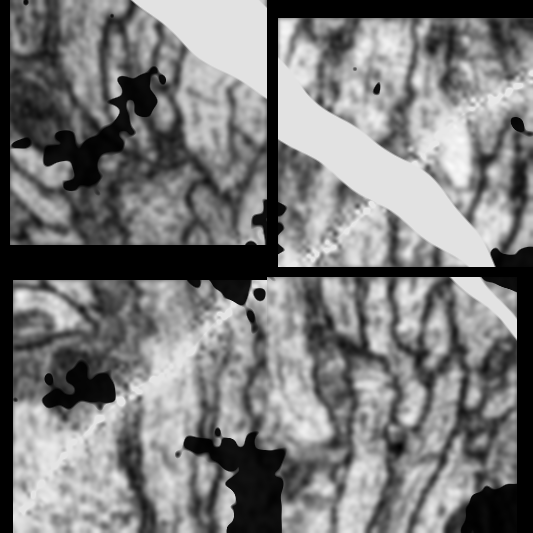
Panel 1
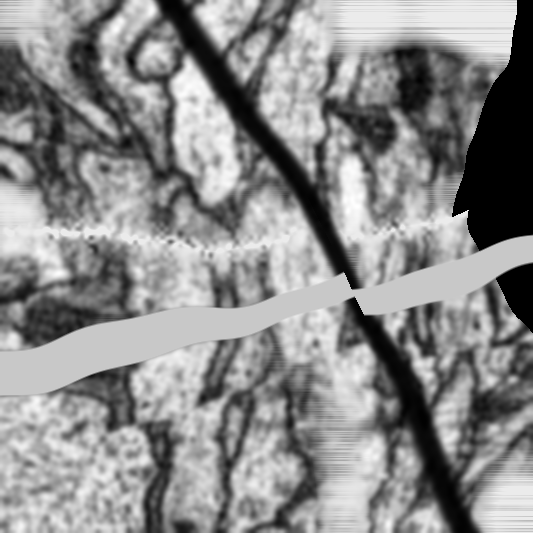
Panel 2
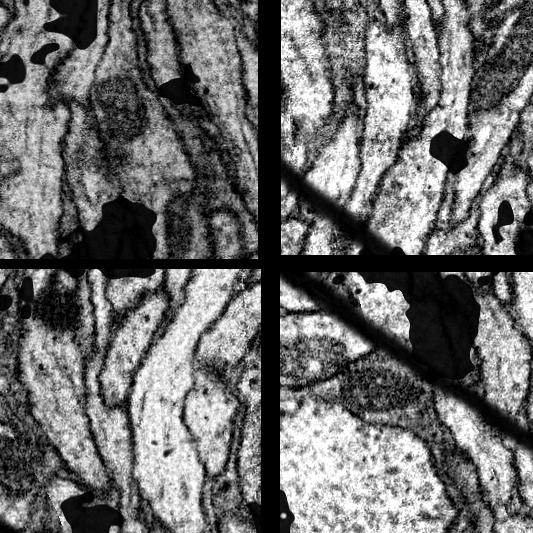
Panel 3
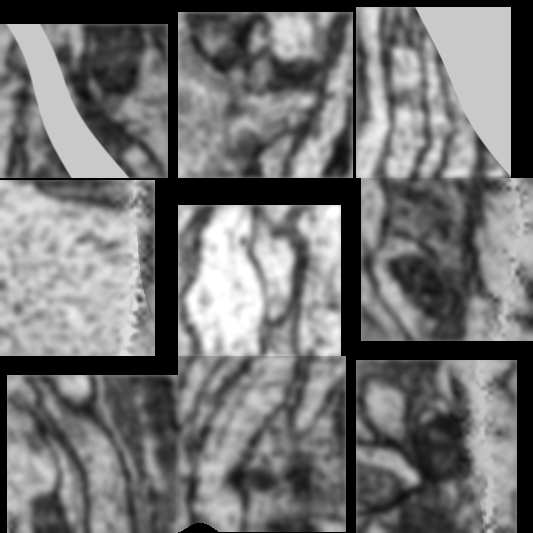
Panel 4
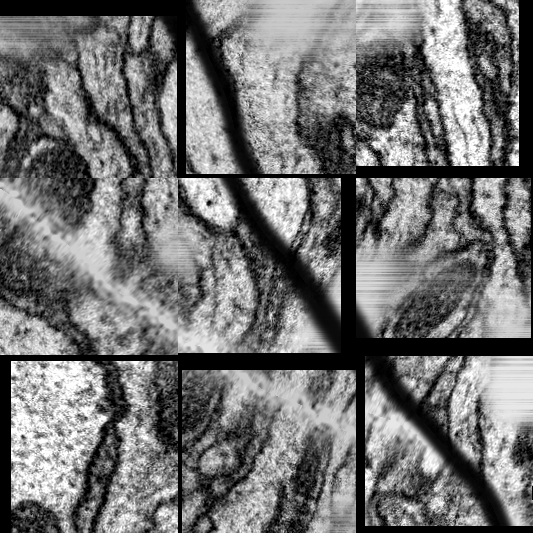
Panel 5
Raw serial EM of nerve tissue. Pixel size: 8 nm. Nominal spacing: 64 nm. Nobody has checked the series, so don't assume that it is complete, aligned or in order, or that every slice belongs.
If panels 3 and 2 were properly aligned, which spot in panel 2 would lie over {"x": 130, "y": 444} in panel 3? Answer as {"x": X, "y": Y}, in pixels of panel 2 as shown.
{"x": 162, "y": 127}

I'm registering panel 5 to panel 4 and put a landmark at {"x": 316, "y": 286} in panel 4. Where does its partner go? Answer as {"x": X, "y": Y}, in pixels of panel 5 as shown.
{"x": 252, "y": 103}

